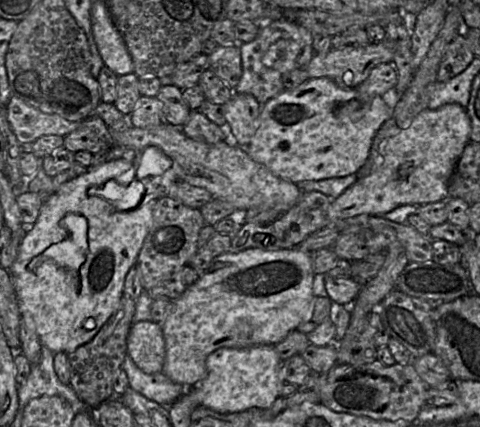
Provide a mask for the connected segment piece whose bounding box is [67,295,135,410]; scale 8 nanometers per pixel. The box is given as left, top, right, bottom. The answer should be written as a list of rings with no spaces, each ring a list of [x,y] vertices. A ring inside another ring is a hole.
[[[125,295],[118,308],[101,327],[94,338],[68,353],[70,367],[70,386],[86,406],[93,410],[101,403],[114,397],[113,381],[127,356],[127,337],[133,324],[135,301]]]

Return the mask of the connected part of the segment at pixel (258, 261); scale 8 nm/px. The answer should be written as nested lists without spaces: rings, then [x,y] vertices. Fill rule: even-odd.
[[[298,247],[268,251],[261,248],[248,248],[238,253],[225,252],[215,257],[209,267],[201,273],[196,282],[190,285],[180,297],[173,301],[172,310],[162,323],[165,340],[166,357],[162,373],[175,383],[191,388],[199,384],[207,375],[206,358],[219,348],[248,348],[255,345],[276,345],[283,341],[289,332],[304,322],[304,317],[310,308],[315,295],[313,292],[315,274],[313,272],[311,253],[300,250]]]

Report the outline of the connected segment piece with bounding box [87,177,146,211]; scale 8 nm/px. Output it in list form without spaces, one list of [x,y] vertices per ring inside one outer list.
[[[136,177],[127,186],[120,185],[115,179],[110,179],[102,186],[93,186],[87,190],[89,196],[99,196],[107,200],[119,211],[137,208],[145,192],[146,189],[142,181],[138,180]]]

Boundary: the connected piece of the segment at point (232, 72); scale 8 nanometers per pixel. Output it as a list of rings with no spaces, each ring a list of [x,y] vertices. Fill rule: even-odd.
[[[220,46],[209,55],[210,70],[222,79],[233,91],[242,77],[242,59],[240,46]]]

